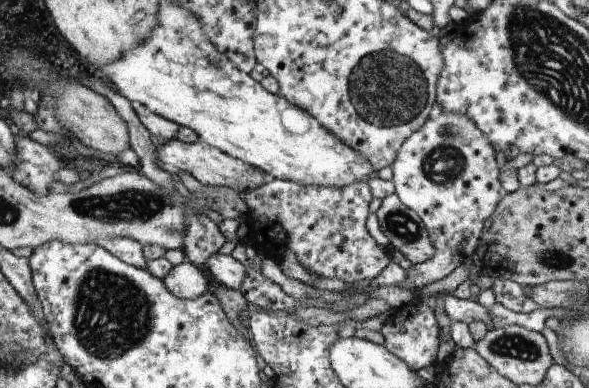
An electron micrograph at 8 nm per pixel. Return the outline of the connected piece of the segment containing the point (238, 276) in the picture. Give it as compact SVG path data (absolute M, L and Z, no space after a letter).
M214 254L208 258L205 264L208 267L208 271L212 273L212 277L219 284L233 290L239 290L241 288L249 269L249 267L238 262L230 254Z

